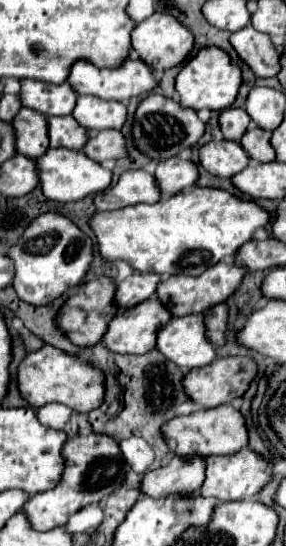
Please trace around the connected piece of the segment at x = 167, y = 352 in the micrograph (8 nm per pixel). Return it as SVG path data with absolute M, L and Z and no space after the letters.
M202 313L194 317L174 317L174 321L168 321L158 331L156 349L166 361L182 369L198 369L216 357L216 347L206 341L202 319Z

